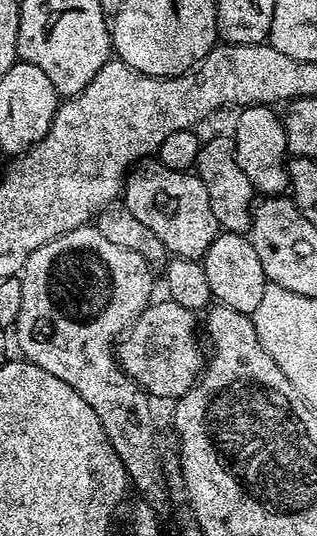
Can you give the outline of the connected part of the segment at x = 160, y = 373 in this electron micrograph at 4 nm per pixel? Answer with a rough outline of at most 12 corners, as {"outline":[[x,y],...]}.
{"outline":[[154,300],[116,342],[150,398],[181,397],[203,372],[194,310]]}

